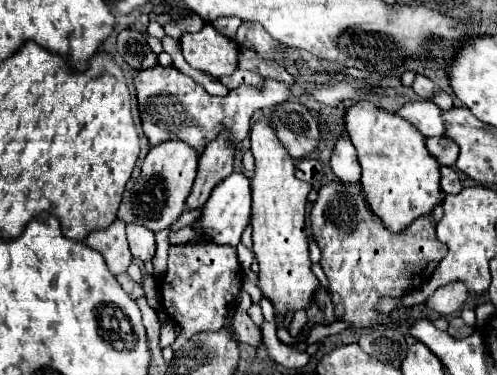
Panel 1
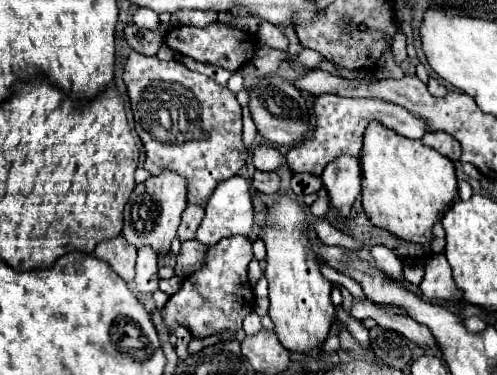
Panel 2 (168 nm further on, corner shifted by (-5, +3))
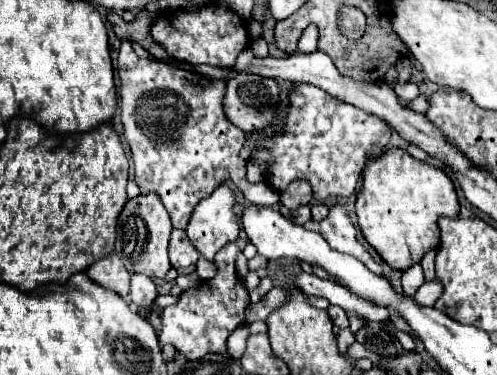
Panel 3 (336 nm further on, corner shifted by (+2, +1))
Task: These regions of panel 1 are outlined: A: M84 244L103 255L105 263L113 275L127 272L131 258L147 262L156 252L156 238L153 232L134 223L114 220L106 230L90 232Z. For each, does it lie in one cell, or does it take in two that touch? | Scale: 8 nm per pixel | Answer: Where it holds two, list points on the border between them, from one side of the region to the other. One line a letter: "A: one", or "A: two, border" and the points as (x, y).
A: two, border (126, 224), (125, 237), (132, 256)

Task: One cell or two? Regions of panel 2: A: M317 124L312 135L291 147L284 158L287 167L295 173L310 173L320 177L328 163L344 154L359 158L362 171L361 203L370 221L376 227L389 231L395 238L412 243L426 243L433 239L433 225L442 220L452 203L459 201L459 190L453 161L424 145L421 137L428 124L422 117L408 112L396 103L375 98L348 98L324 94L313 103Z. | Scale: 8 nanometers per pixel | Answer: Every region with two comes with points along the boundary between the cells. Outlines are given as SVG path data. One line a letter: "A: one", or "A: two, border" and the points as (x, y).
A: two, border (420, 139), (403, 136), (388, 126), (372, 119), (363, 131), (359, 157)

